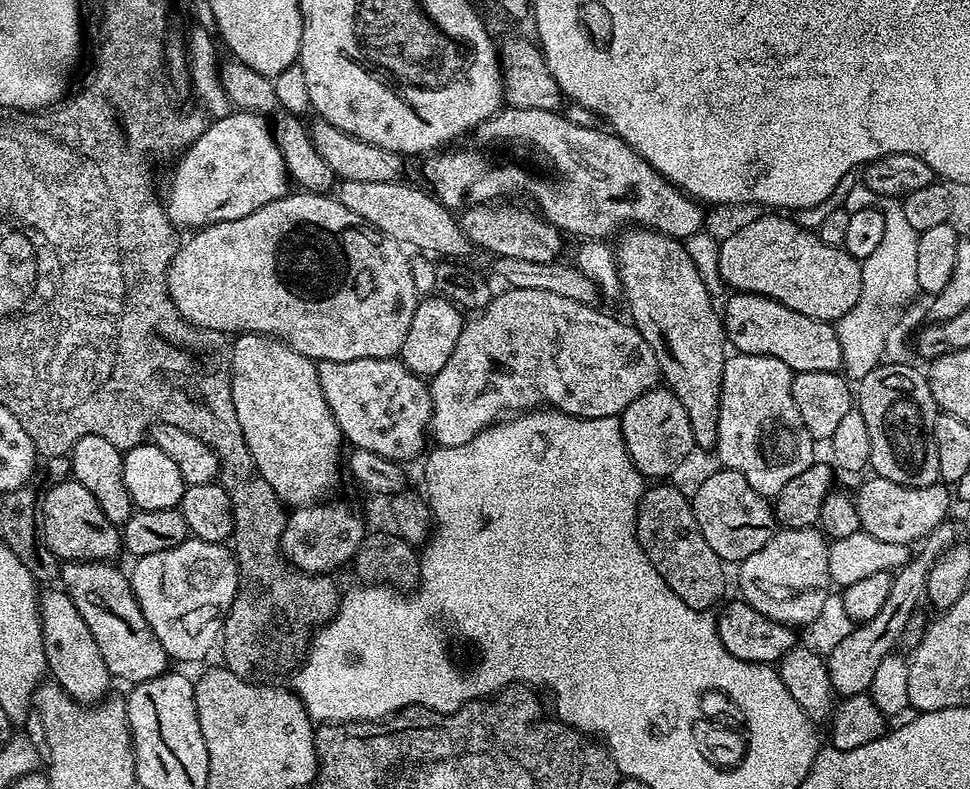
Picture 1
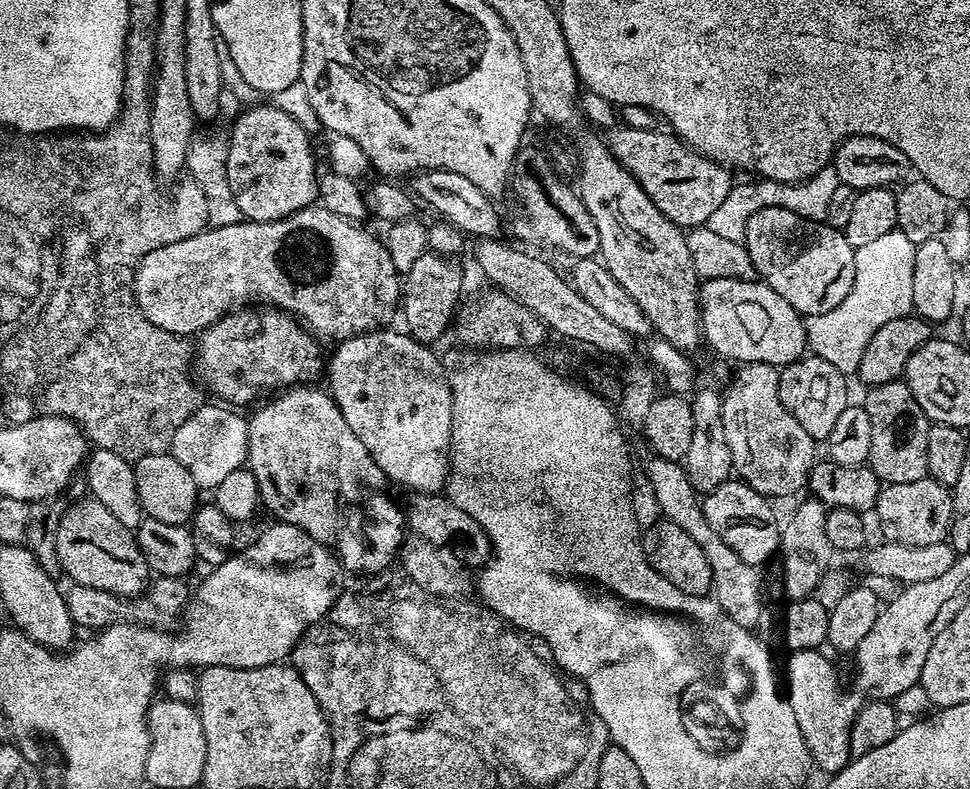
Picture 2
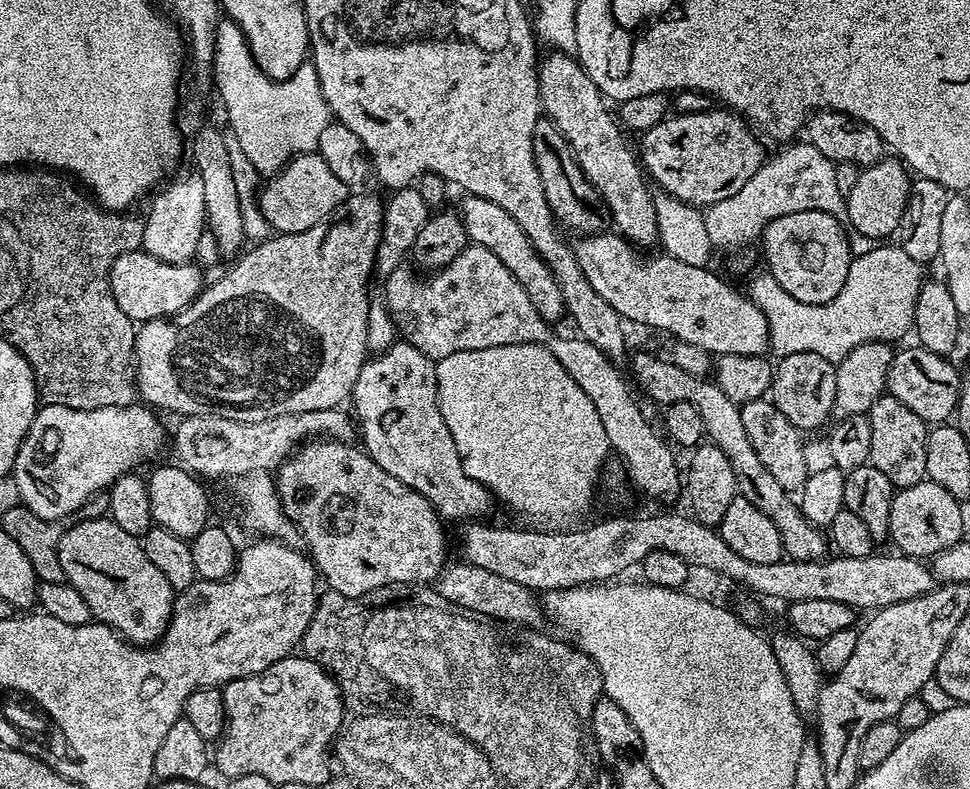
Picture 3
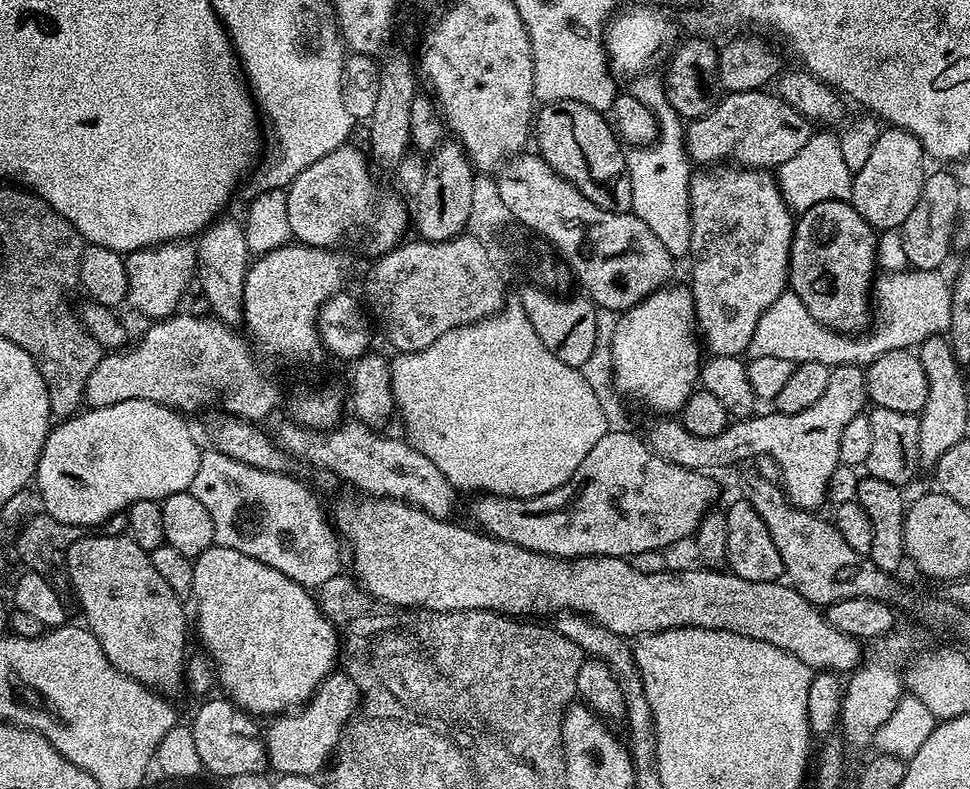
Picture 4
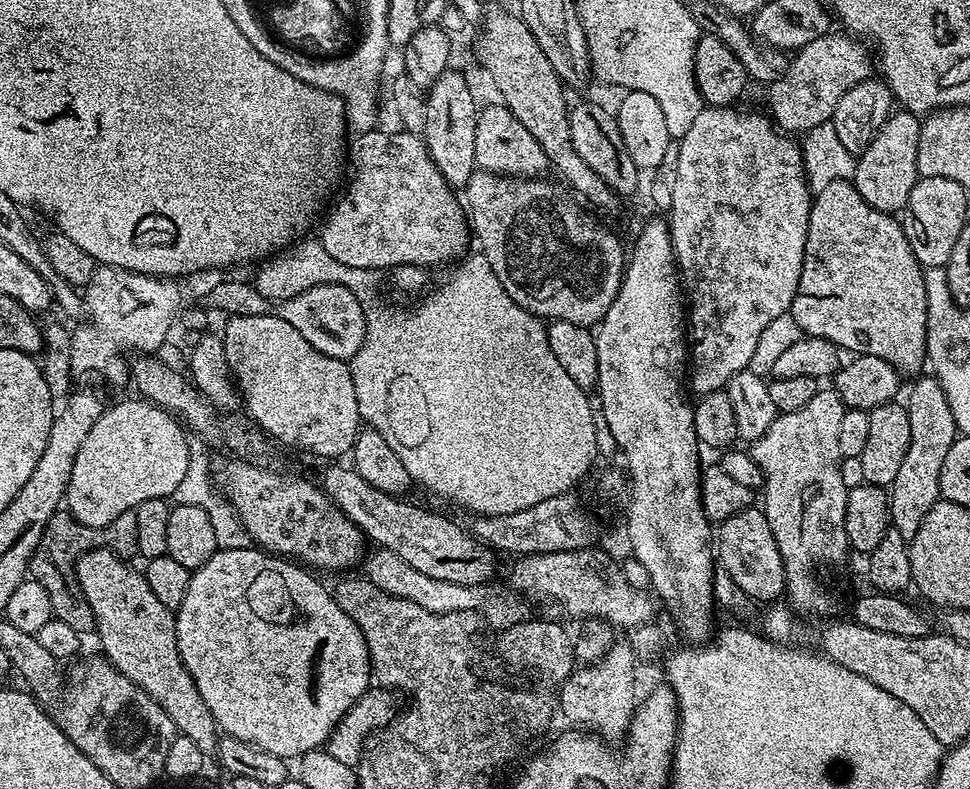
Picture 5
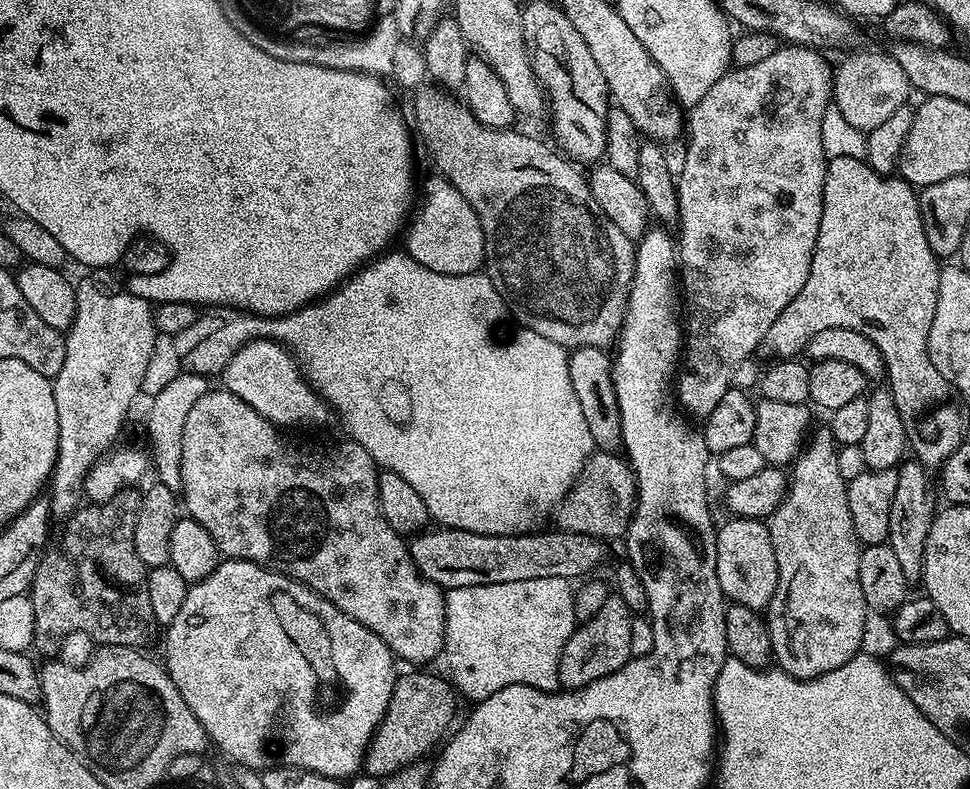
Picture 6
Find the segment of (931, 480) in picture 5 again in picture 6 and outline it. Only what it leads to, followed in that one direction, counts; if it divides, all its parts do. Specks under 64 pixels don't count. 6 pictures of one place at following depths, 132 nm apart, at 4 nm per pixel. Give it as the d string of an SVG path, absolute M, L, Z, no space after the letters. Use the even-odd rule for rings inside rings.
M908 458L899 465L898 486L894 489L894 503L890 505L890 534L887 544L902 565L902 574L909 582L916 582L924 575L926 534L930 534L934 507L932 508L932 484L928 481L929 469L919 460Z

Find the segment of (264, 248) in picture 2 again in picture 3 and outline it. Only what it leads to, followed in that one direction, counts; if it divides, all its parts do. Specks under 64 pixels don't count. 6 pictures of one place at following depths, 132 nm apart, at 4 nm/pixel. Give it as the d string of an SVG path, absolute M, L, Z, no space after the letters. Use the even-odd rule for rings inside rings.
M146 251L123 252L108 271L108 285L118 302L118 310L134 322L175 316L201 293L201 269L195 263L167 264Z

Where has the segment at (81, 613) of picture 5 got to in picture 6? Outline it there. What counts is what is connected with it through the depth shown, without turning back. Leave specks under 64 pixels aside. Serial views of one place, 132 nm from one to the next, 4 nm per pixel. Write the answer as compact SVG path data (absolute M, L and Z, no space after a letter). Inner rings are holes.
M119 492L104 504L89 503L77 508L63 521L64 533L60 536L60 545L56 549L53 547L36 568L30 589L34 606L32 648L48 656L44 658L52 658L59 653L60 643L66 634L90 634L92 641L100 646L113 644L143 649L158 631L154 610L150 610L150 594L146 591L148 569L144 567L142 558L138 558L138 550L134 550L134 525L138 522L141 495L135 493L130 500L127 496Z

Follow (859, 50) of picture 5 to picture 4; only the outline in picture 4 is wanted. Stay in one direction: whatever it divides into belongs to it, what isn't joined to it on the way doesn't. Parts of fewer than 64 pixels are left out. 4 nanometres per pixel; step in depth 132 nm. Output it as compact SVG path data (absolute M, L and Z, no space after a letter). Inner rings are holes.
M752 89L722 96L704 116L693 119L684 134L688 159L695 163L697 160L700 166L731 162L745 168L776 170L781 164L790 162L814 134L810 121L771 91Z

